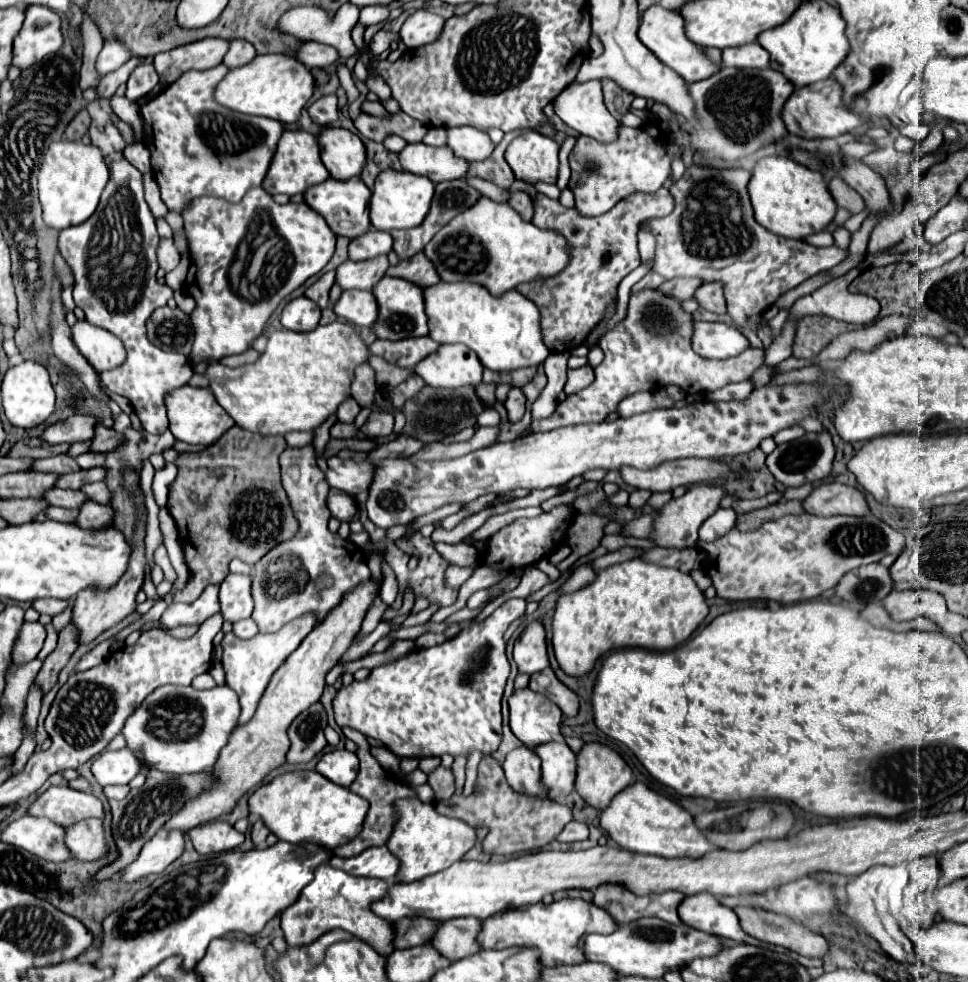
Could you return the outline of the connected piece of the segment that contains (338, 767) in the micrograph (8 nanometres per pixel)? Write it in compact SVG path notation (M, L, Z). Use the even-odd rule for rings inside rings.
M334 748L322 754L316 764L316 770L338 786L348 788L358 774L358 756L354 752L348 752L346 748Z

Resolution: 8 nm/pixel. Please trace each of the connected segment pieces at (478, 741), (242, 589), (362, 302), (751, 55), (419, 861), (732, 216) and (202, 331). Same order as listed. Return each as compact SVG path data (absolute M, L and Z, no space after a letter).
M512 598L504 602L492 616L484 622L464 628L456 638L432 648L414 648L404 658L376 666L366 680L354 680L342 686L334 700L334 714L338 726L350 726L364 736L382 742L398 758L416 756L470 756L472 752L482 752L484 756L496 752L502 740L502 716L500 700L504 694L504 684L510 674L510 662L506 658L504 634L514 620L526 614L526 600Z
M228 574L220 584L220 608L224 620L248 618L254 610L252 578L244 574Z
M342 292L334 312L346 322L372 328L378 318L378 304L372 292Z
M756 42L756 44L746 44L740 48L724 48L722 62L724 66L734 66L734 68L768 68L770 56Z
M402 798L394 802L394 808L394 826L386 846L400 860L398 880L420 880L436 874L460 860L478 842L478 834L472 826L458 818L438 814L434 804L424 804L418 798Z
M692 166L686 170L684 178L680 178L672 188L672 196L676 200L676 208L672 214L664 218L654 218L652 228L656 234L656 264L654 270L662 274L666 280L676 276L700 276L704 282L716 282L720 280L724 284L724 296L728 304L728 316L732 322L740 328L756 330L754 318L760 318L782 294L796 288L810 276L830 270L836 264L840 264L848 252L828 246L828 248L816 248L806 244L804 240L792 240L778 234L772 234L770 230L762 228L752 214L752 206L748 200L746 184L750 180L750 172L744 168L738 170L714 170L714 168L698 168Z
M252 188L240 204L228 204L226 200L216 200L204 196L192 200L192 208L184 212L184 228L190 246L190 270L188 288L196 300L196 310L190 314L196 340L192 346L192 362L202 362L204 356L214 356L216 360L232 354L242 354L256 340L276 306L310 276L318 274L332 258L336 246L336 234L328 228L326 220L308 208L308 204L288 202L284 206L276 204L262 188Z

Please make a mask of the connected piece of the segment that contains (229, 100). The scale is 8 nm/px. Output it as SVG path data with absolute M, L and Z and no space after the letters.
M264 54L256 56L252 62L228 70L228 74L218 82L214 90L214 100L234 112L264 116L284 124L296 122L302 108L314 90L314 76L300 62L284 54Z

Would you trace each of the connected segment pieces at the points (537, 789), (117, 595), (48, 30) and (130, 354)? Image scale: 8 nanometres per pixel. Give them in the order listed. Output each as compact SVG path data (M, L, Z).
M520 746L506 754L502 764L506 780L516 792L528 792L530 796L546 796L544 786L540 784L540 758L528 748Z
M128 466L122 474L122 488L132 496L134 500L134 508L136 508L136 520L134 520L134 534L128 540L130 544L130 560L128 560L128 570L124 572L124 576L110 588L102 590L102 588L84 588L76 600L74 600L74 624L80 628L80 644L92 642L98 634L102 634L104 630L108 630L110 626L118 624L122 618L126 618L134 606L136 606L136 594L140 592L142 584L144 584L144 574L146 574L146 546L144 546L144 536L146 536L146 498L144 498L144 490L140 486L140 474L136 468Z
M32 4L26 8L26 20L14 38L12 64L20 70L32 66L48 54L54 54L62 46L60 16L46 6Z
M114 152L114 154L106 156L104 160L110 168L110 182L104 188L104 196L100 198L96 212L84 224L62 230L60 240L58 240L58 250L66 258L66 262L70 264L70 268L74 272L74 302L76 302L76 306L80 306L84 310L86 320L90 324L106 328L108 332L118 336L126 348L124 366L118 366L118 368L106 372L102 378L104 386L110 392L122 394L130 400L130 404L134 406L134 412L140 418L142 428L146 432L160 434L168 428L166 394L188 384L188 380L194 372L192 372L188 356L184 356L180 352L164 352L162 348L156 348L146 336L146 320L150 318L150 314L156 308L160 308L168 302L168 298L172 296L172 290L168 286L160 286L156 282L156 270L158 270L156 248L158 248L160 236L156 230L156 220L154 220L146 200L144 200L142 172L138 168L134 168L124 158L122 152Z

